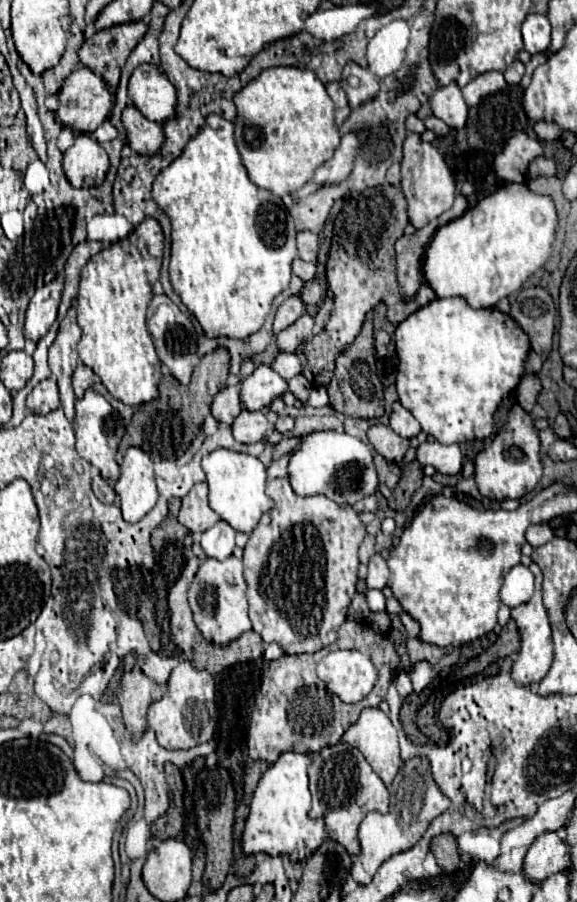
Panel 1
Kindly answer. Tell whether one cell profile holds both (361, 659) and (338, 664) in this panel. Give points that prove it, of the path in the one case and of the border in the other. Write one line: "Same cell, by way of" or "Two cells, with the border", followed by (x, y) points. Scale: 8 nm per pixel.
Same cell, by way of (349, 661)

